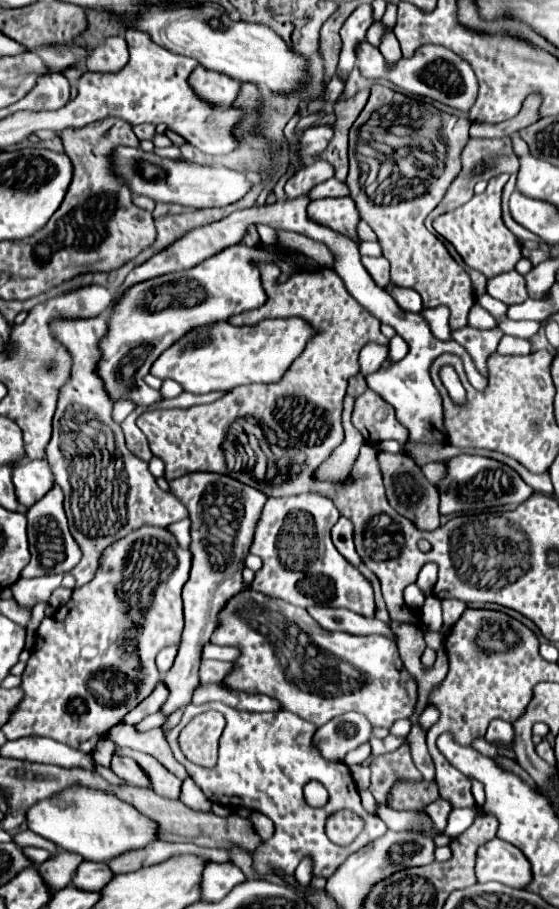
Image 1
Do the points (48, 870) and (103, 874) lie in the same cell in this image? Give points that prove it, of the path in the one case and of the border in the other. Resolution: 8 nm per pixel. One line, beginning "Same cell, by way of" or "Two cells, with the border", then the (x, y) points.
Two cells, with the border (70, 885), (71, 880), (73, 879), (73, 876), (75, 875), (77, 868), (79, 867), (79, 864), (84, 859)

